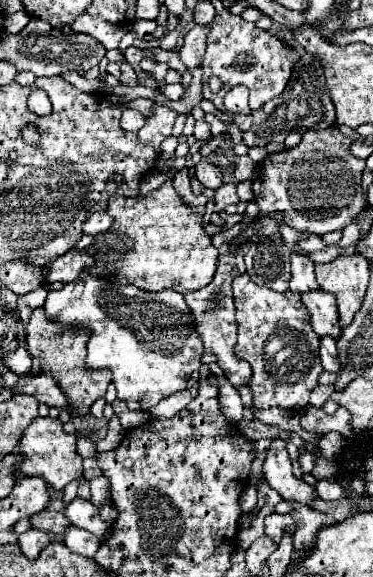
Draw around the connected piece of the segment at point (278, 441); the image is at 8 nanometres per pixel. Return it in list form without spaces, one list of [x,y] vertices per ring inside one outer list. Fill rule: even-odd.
[[[281,437],[271,439],[271,445],[267,447],[267,457],[263,461],[263,475],[267,483],[275,491],[279,491],[283,499],[293,499],[311,505],[315,491],[303,479],[295,477],[289,453],[285,449],[285,439]]]

